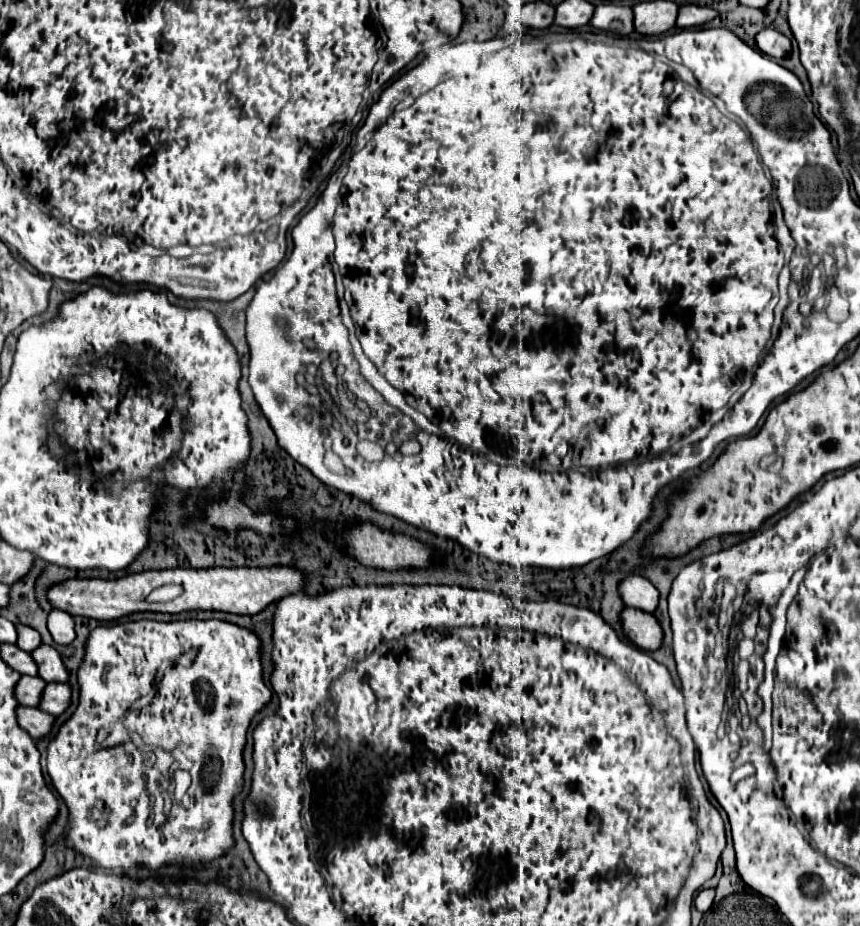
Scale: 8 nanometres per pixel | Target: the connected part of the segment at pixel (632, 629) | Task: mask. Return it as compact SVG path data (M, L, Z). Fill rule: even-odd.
M625 606L621 610L621 628L625 636L641 650L657 650L661 646L663 630L657 618L649 612Z

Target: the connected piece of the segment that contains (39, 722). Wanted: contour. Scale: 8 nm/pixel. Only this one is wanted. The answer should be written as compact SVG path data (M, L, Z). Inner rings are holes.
M17 706L15 714L17 714L19 726L25 732L29 732L31 736L35 736L35 740L45 736L51 730L51 724L55 720L51 714L39 710L39 708L29 708L29 706Z

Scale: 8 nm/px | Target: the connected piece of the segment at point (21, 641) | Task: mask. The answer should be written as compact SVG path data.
M17 624L17 646L25 652L33 652L39 644L41 644L41 636L37 630L33 630L31 626L25 626L25 624Z

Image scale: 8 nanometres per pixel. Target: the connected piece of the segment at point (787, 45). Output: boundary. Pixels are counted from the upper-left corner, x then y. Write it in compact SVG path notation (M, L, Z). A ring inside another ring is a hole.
M765 28L755 36L755 40L757 40L757 48L771 58L785 58L791 54L791 40L783 36L779 30Z

